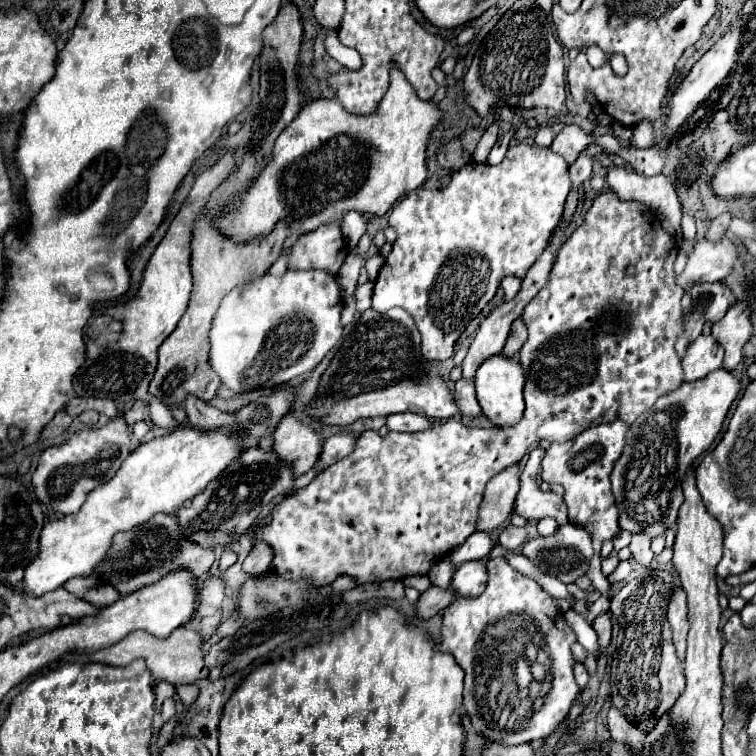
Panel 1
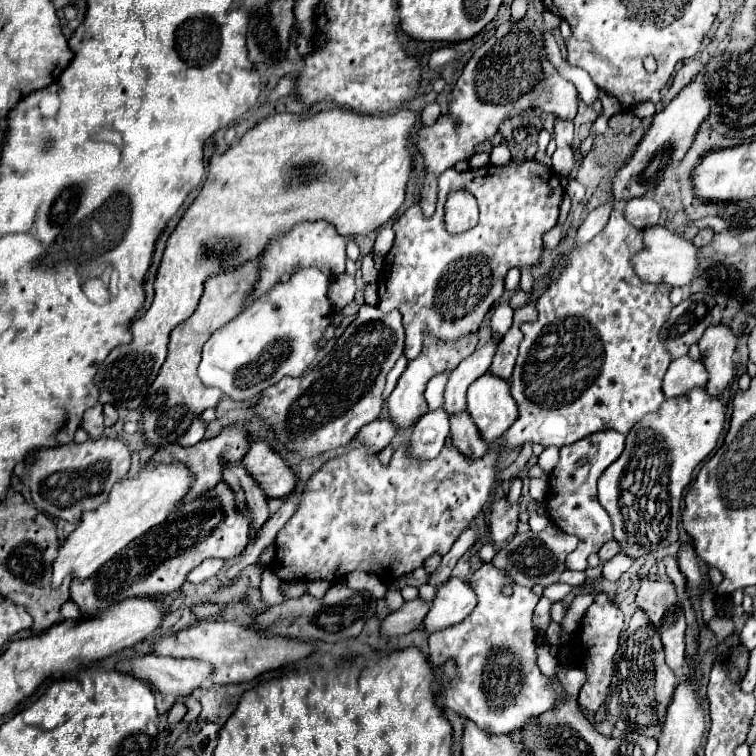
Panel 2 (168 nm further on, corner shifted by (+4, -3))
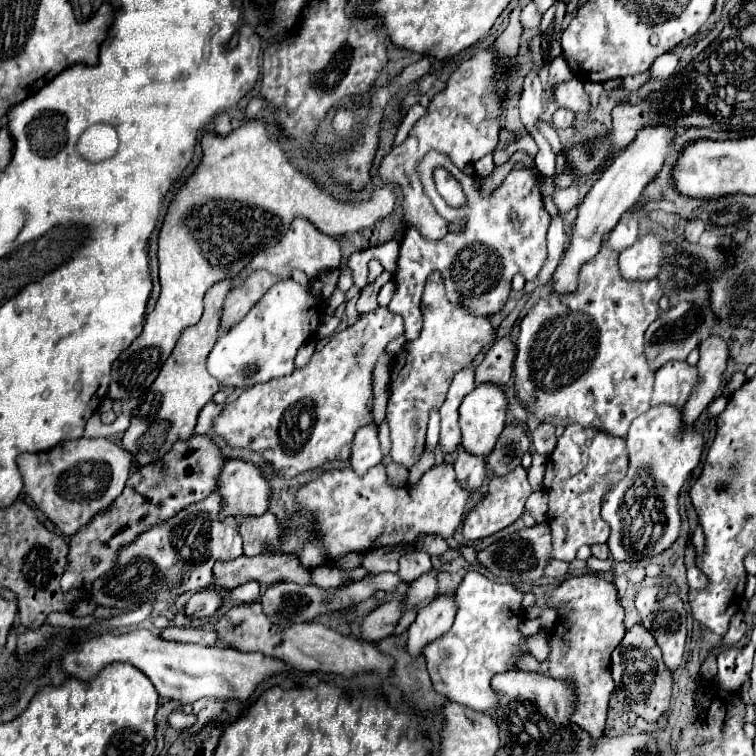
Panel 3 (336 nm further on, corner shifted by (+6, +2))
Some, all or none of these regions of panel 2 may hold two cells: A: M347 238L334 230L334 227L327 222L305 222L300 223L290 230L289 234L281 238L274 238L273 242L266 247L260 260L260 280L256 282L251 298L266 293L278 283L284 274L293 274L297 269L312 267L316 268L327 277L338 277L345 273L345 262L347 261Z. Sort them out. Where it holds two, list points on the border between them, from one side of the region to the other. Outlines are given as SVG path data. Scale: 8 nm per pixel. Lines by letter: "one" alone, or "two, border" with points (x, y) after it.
A: one

